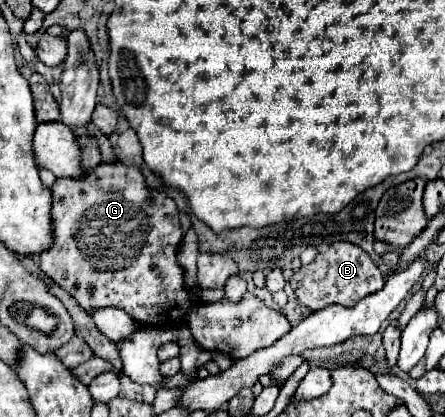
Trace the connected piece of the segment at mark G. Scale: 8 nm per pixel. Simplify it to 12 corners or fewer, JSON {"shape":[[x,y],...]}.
{"shape":[[137,166],[53,184],[45,278],[93,314],[179,326],[233,360],[289,320],[195,302],[171,198]]}

